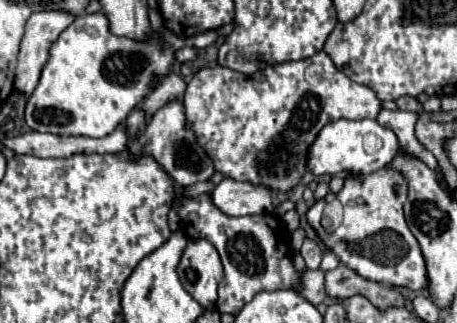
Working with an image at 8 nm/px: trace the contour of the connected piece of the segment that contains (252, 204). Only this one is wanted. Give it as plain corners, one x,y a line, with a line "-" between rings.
224,178
212,192
212,200
222,212
228,216
246,216
272,212
272,188
252,182
238,182
232,178

